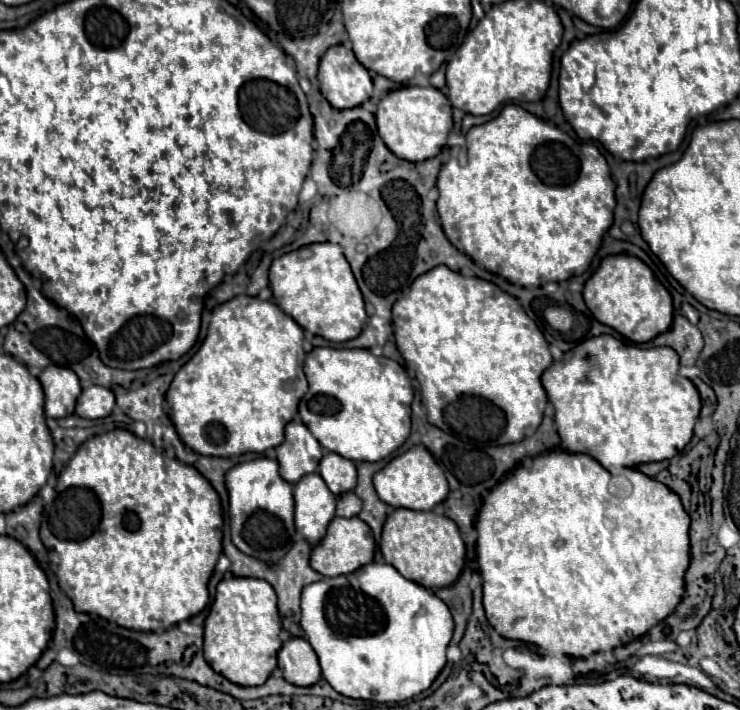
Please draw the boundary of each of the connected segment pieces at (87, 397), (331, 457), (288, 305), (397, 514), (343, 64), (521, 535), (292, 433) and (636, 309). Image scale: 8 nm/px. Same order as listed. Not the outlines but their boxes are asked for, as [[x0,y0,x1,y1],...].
[[75,386,115,420],[319,452,357,496],[269,242,367,342],[381,508,465,588],[319,46,373,108],[477,452,691,658],[277,422,323,484],[583,254,673,344]]

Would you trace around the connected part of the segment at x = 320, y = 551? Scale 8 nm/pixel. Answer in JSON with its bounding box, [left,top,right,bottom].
[311,516,375,576]

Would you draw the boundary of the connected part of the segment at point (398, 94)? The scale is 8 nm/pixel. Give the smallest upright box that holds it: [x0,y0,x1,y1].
[377,86,453,162]

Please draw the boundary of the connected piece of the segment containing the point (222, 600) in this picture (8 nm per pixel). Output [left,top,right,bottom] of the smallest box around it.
[205,576,281,686]

